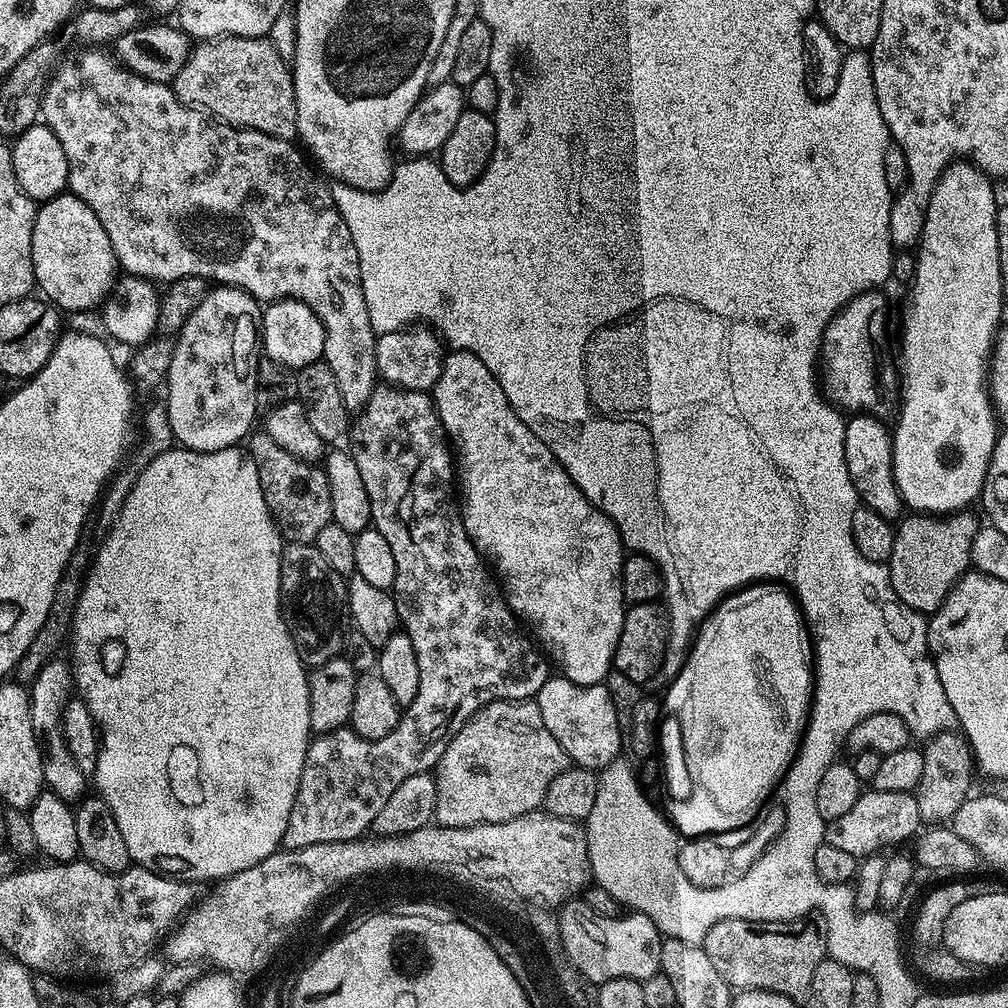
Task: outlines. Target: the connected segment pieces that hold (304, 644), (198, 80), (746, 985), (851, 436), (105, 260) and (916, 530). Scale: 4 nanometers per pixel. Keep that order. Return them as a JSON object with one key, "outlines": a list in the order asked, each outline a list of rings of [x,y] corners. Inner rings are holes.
{"outlines":[[[[285,543],[280,551],[280,609],[284,620],[290,624],[295,650],[305,664],[305,667],[313,668],[323,661],[330,661],[343,651],[344,637],[346,635],[348,587],[345,577],[342,577],[315,544]]],[[[218,36],[214,40],[197,43],[189,58],[175,78],[171,80],[172,93],[183,104],[191,104],[215,119],[232,125],[233,128],[249,128],[262,134],[295,141],[296,131],[296,87],[292,81],[289,61],[279,56],[278,50],[268,38],[258,36]]],[[[819,919],[775,920],[723,920],[706,934],[703,948],[714,962],[714,970],[722,974],[733,990],[766,990],[789,996],[800,1002],[808,995],[810,982],[814,982],[814,970],[826,959],[828,943],[826,926]]],[[[856,414],[844,425],[844,449],[846,470],[856,487],[859,503],[865,508],[882,514],[893,522],[901,519],[906,505],[900,499],[900,491],[892,469],[892,432],[883,419],[867,414]],[[901,511],[901,512],[900,512]]],[[[61,194],[52,200],[45,200],[36,209],[34,230],[32,231],[32,265],[34,266],[35,287],[41,288],[43,295],[60,309],[61,313],[84,312],[87,308],[99,309],[107,300],[118,279],[118,265],[114,246],[98,222],[94,210],[86,206],[77,196]]],[[[960,510],[955,514],[908,514],[899,521],[894,550],[886,567],[900,603],[921,614],[939,610],[949,590],[969,571],[972,562],[978,521],[970,513]]]]}

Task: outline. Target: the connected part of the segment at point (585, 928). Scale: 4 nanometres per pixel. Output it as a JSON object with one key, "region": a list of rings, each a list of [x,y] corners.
{"region":[[[573,898],[559,909],[558,919],[568,963],[584,976],[589,985],[599,986],[614,978],[643,982],[660,972],[662,933],[642,913],[603,916],[583,899]]]}

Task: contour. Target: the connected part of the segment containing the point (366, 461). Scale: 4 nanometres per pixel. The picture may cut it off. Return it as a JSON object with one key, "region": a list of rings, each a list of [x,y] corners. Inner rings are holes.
{"region":[[[377,386],[372,391],[372,396],[368,399],[368,404],[363,412],[351,421],[351,440],[350,451],[352,457],[354,462],[358,462],[358,471],[362,473],[362,482],[366,482],[366,494],[370,494],[372,524],[378,530],[378,534],[382,534],[382,538],[386,538],[386,542],[390,542],[390,551],[394,554],[396,577],[391,591],[396,597],[396,609],[400,615],[399,623],[402,625],[402,630],[410,638],[410,642],[414,642],[414,654],[418,654],[418,670],[420,671],[418,698],[414,698],[414,702],[410,702],[410,706],[403,709],[398,726],[394,726],[394,730],[390,730],[390,734],[386,734],[386,738],[363,740],[357,732],[352,731],[351,727],[345,726],[336,732],[325,732],[317,735],[309,743],[306,762],[302,766],[302,778],[298,786],[298,794],[294,798],[294,806],[290,810],[290,822],[286,822],[283,847],[287,850],[298,850],[322,842],[361,839],[371,829],[374,818],[378,818],[378,810],[382,810],[382,806],[386,806],[386,802],[390,802],[390,794],[394,794],[394,790],[398,790],[398,786],[402,786],[402,782],[406,782],[406,778],[414,778],[414,774],[422,774],[423,772],[431,773],[435,769],[436,763],[442,758],[446,746],[450,746],[454,734],[458,734],[458,730],[462,730],[462,726],[474,713],[480,711],[484,705],[491,704],[493,700],[519,702],[535,697],[550,677],[550,671],[548,671],[549,661],[546,659],[545,653],[531,639],[528,641],[524,637],[525,629],[518,623],[516,613],[509,608],[501,585],[494,579],[493,573],[486,567],[485,561],[466,534],[464,518],[457,501],[456,504],[452,501],[451,484],[452,480],[454,484],[454,456],[446,443],[446,433],[440,421],[440,415],[436,413],[436,406],[431,395],[428,392],[415,392],[409,388]]]}

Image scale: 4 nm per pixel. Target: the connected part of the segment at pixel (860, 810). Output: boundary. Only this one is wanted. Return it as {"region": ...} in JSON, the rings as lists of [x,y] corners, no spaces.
{"region":[[[864,790],[861,791],[858,802],[854,802],[854,806],[850,806],[850,810],[842,814],[842,818],[834,818],[825,823],[824,843],[843,850],[845,854],[863,858],[883,853],[883,848],[892,848],[903,840],[911,841],[921,828],[918,802],[913,793],[898,790]]]}

